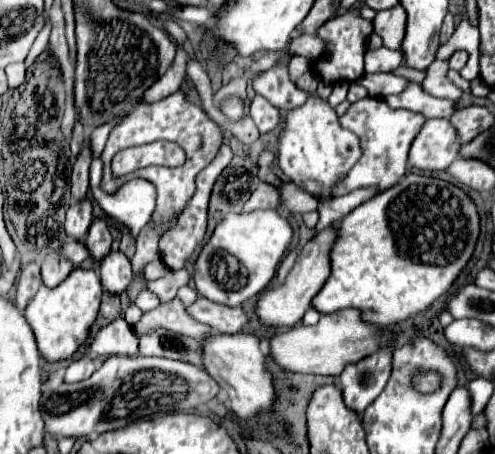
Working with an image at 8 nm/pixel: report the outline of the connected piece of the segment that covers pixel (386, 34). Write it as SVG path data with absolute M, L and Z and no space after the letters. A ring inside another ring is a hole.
M403 6L377 12L373 26L375 26L375 32L383 38L385 48L391 48L391 50L401 48L401 40L405 36L405 18L407 14Z

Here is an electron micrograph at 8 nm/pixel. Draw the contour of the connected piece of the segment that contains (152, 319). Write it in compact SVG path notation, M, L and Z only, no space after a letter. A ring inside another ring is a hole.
M173 298L171 302L165 302L161 306L157 306L151 312L145 312L141 322L137 322L133 326L135 334L141 334L143 330L149 328L157 328L157 326L165 326L171 332L179 332L197 340L205 340L207 336L211 336L209 326L203 326L201 322L195 322L195 318L191 318L187 314L185 304L179 298Z

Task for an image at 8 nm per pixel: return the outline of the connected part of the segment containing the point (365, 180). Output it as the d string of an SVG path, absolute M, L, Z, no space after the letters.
M363 98L351 104L347 114L339 118L341 126L355 132L355 136L361 140L363 146L363 156L359 162L349 170L347 178L341 180L335 188L335 196L343 196L347 192L353 192L355 188L369 188L369 186L379 186L379 190L387 190L393 186L407 170L407 150L411 148L411 142L415 140L415 134L423 128L423 114L415 114L413 110L403 110L403 108L391 108L387 106L385 100L381 98Z

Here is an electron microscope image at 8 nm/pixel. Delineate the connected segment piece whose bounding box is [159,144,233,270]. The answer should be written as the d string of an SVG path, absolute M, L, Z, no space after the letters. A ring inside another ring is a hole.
M223 144L219 156L215 158L215 162L211 162L207 168L203 168L203 170L199 172L199 176L197 176L197 180L195 180L195 182L197 182L197 192L195 192L193 200L187 204L185 212L181 214L177 226L171 228L171 230L167 230L167 232L161 236L161 240L159 240L159 254L161 254L161 260L165 262L165 266L167 266L169 270L181 270L181 268L185 266L185 262L193 256L195 248L203 242L205 232L207 232L207 212L209 212L211 190L213 190L219 174L227 168L227 164L231 164L231 158L233 158L231 148L229 148L227 144Z

